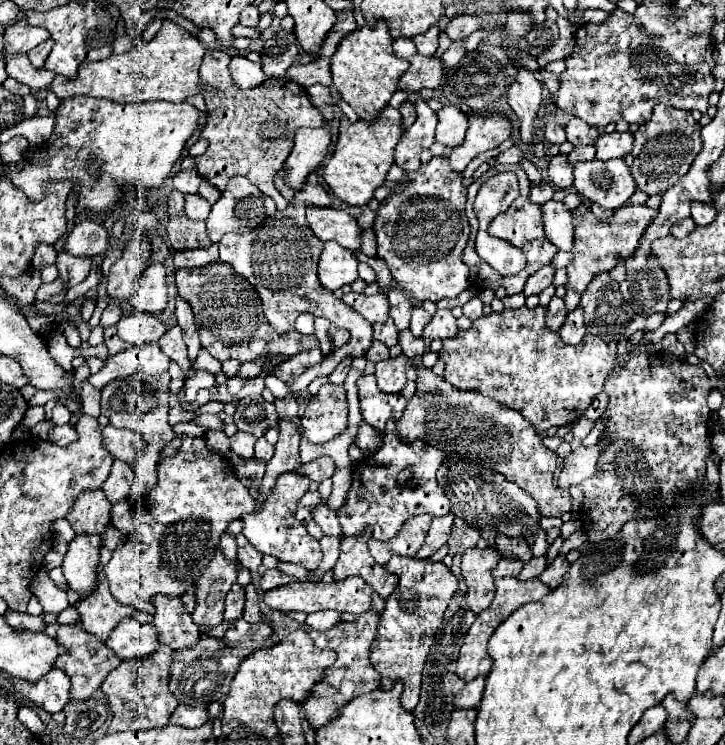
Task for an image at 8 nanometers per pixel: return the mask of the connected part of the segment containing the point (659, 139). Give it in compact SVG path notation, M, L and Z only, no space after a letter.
M664 104L656 106L652 118L634 132L634 164L630 172L636 180L636 188L646 192L648 196L664 194L668 188L672 188L676 180L680 180L684 172L688 172L696 156L702 152L700 130L702 126L690 116L690 112Z

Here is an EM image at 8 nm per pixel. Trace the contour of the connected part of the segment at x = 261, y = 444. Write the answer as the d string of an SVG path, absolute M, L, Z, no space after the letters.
M258 438L258 442L256 442L256 458L262 460L262 462L268 462L272 458L272 454L274 454L274 446L268 444L266 438Z

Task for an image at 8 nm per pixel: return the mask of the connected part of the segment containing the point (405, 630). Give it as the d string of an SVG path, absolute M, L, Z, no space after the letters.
M394 556L386 570L396 574L400 580L400 588L386 598L386 608L380 614L378 634L372 644L370 662L380 672L380 688L392 688L394 680L404 682L402 704L408 710L414 710L420 696L420 680L422 680L422 666L426 662L428 650L434 642L434 634L442 622L444 610L450 598L458 590L458 578L444 562L434 562L430 558L416 560L416 558L400 558Z

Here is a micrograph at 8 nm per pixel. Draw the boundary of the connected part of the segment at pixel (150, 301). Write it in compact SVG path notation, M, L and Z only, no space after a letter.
M150 264L144 268L138 288L134 296L130 298L130 304L136 310L158 314L160 310L166 308L168 304L168 294L166 294L166 268L164 264Z

